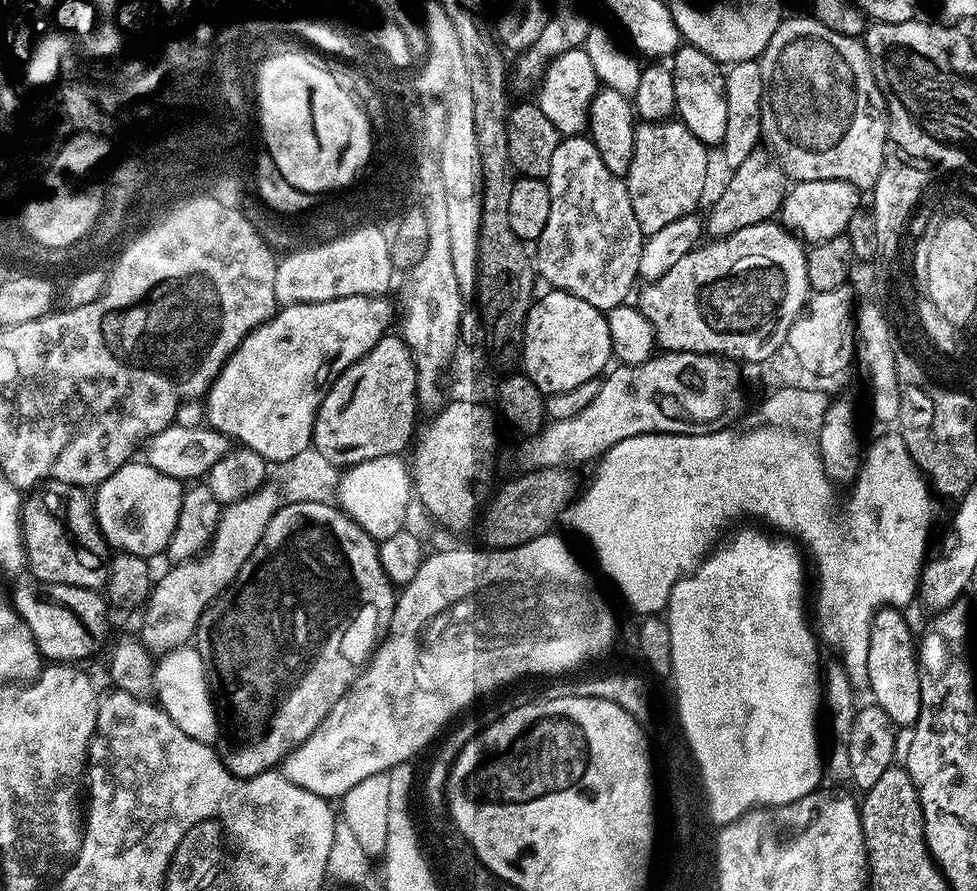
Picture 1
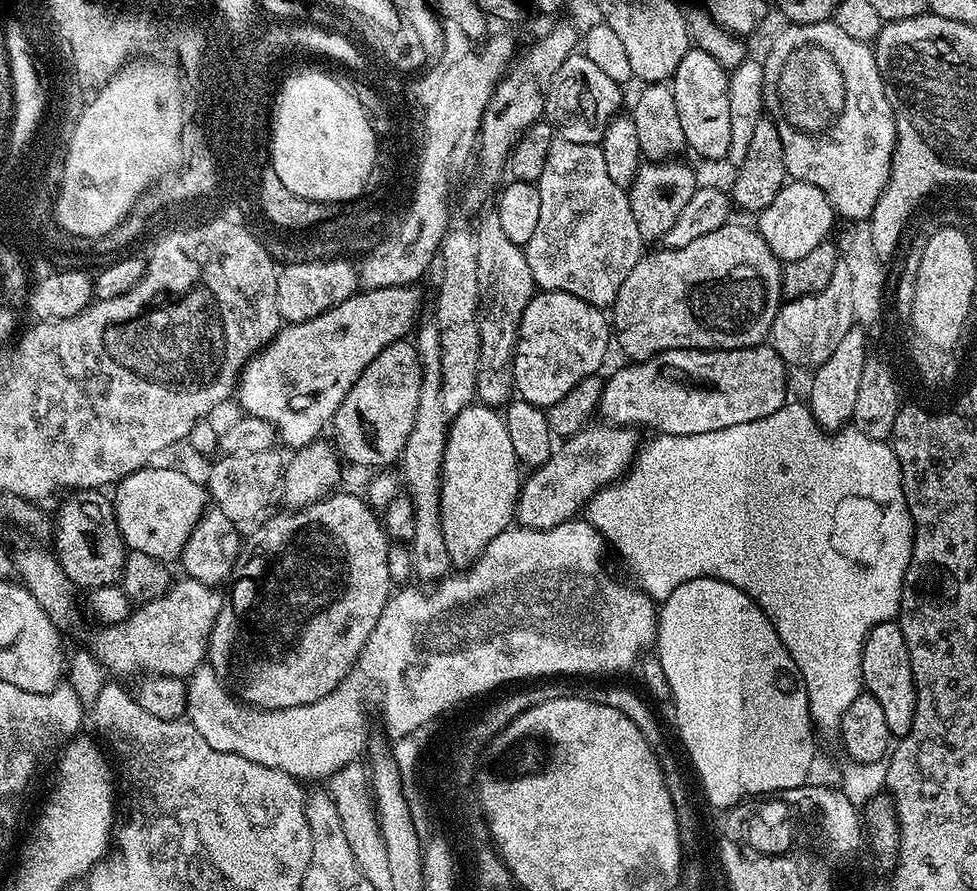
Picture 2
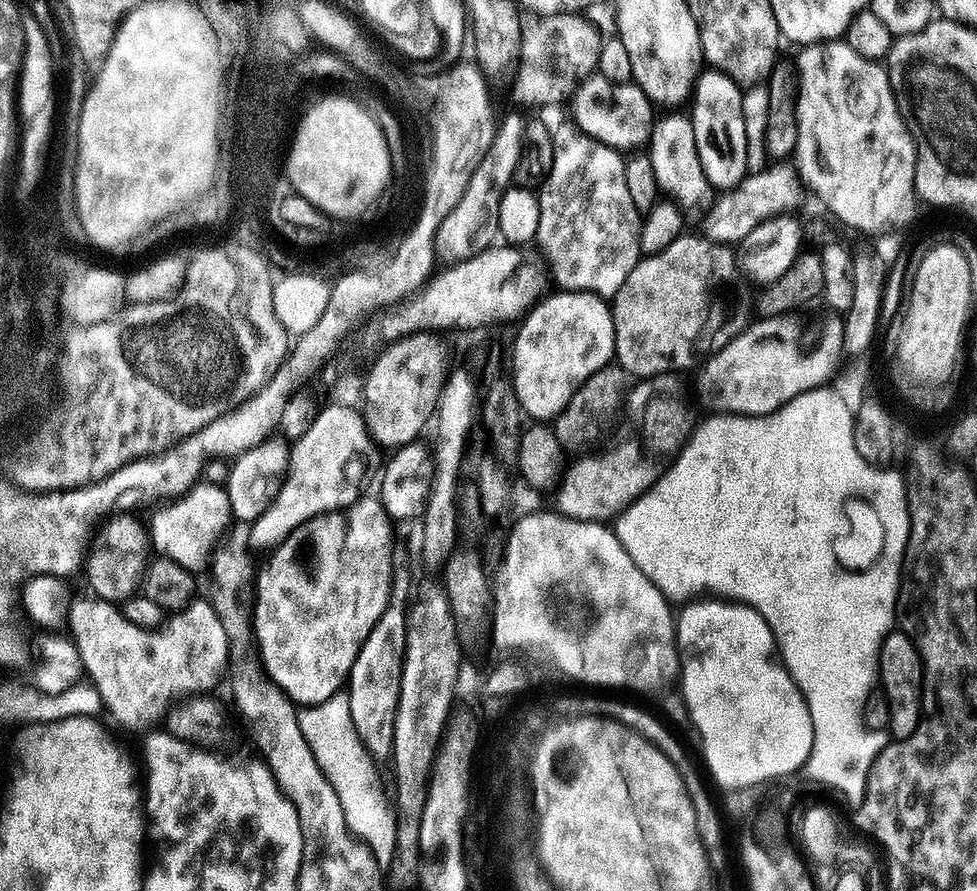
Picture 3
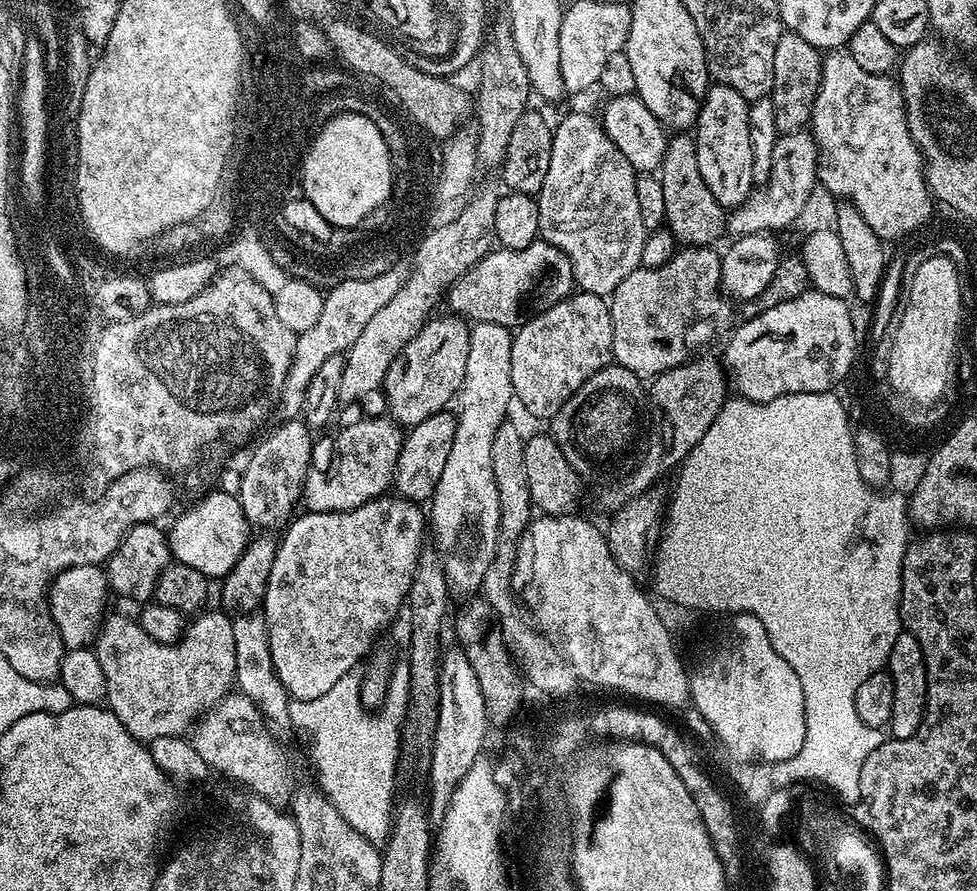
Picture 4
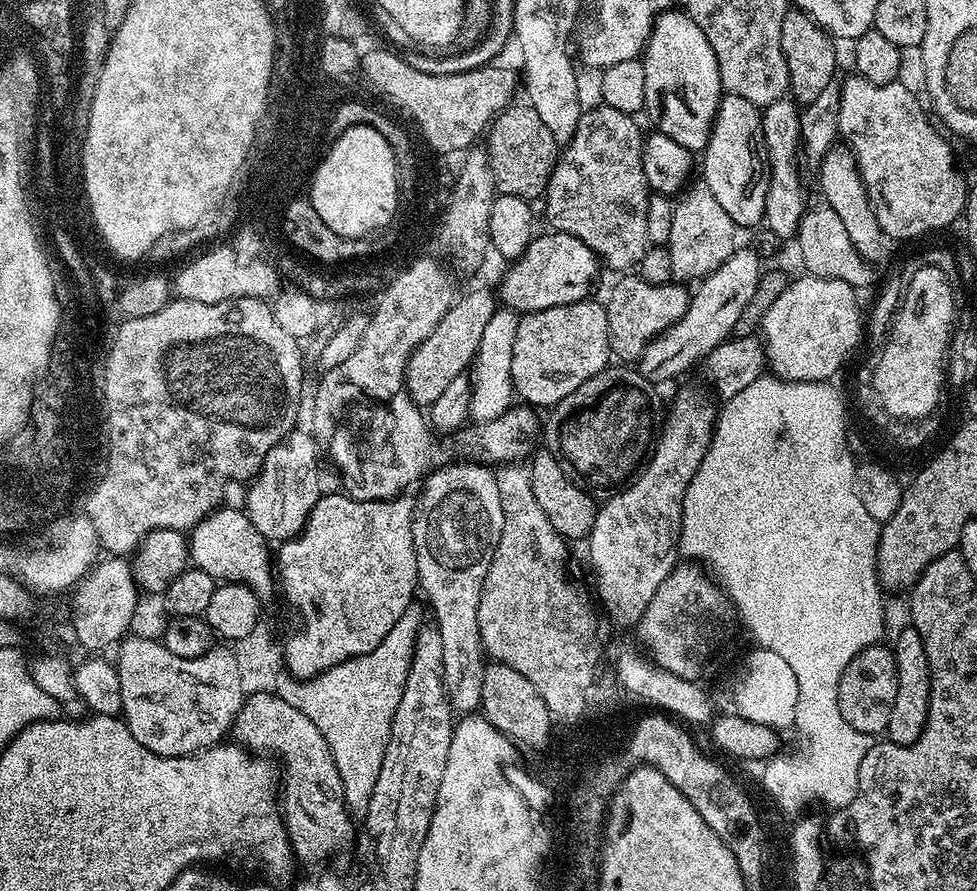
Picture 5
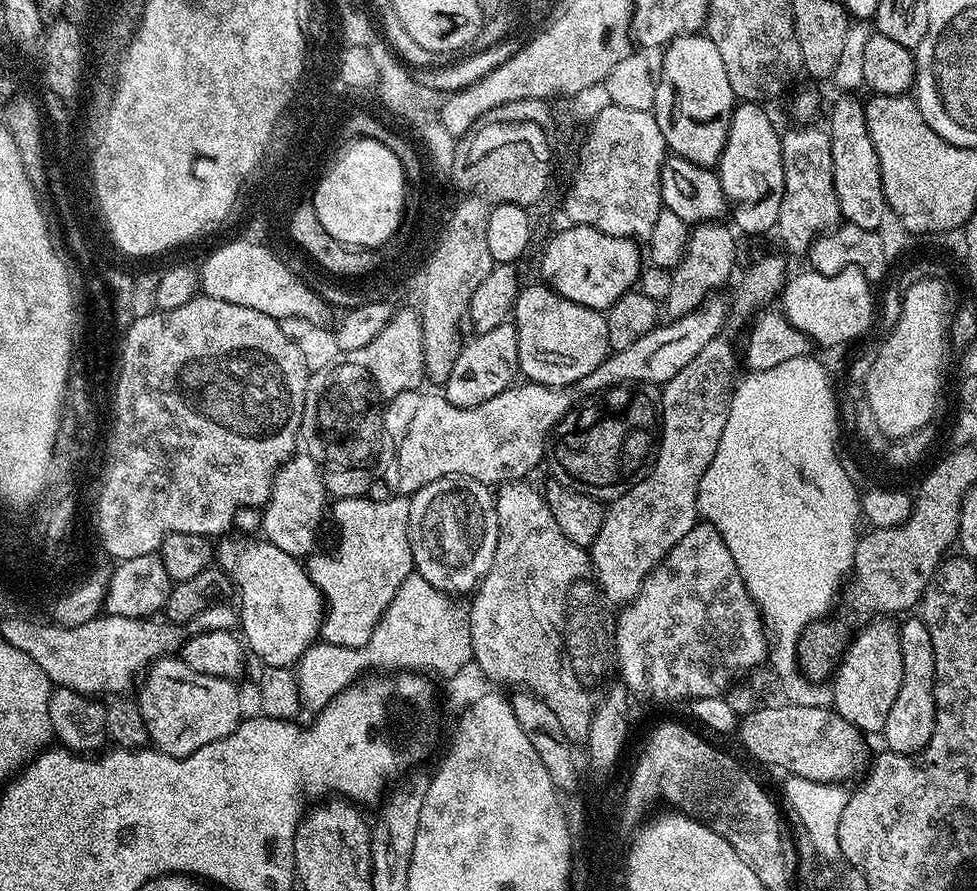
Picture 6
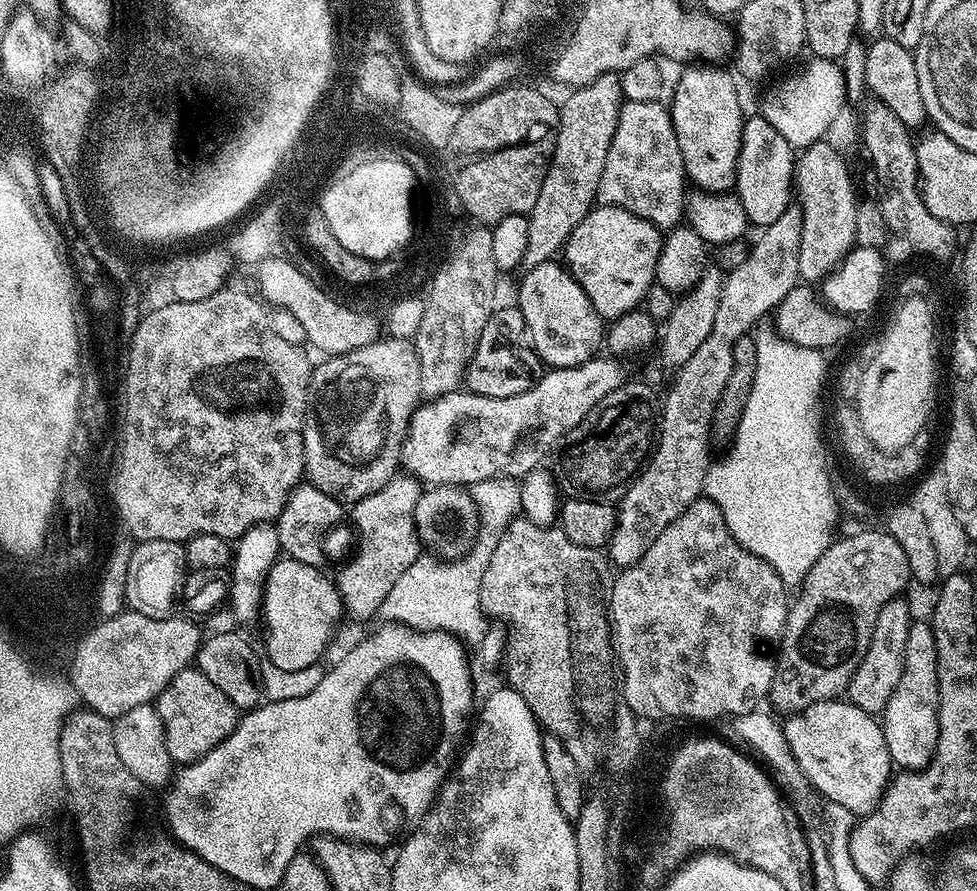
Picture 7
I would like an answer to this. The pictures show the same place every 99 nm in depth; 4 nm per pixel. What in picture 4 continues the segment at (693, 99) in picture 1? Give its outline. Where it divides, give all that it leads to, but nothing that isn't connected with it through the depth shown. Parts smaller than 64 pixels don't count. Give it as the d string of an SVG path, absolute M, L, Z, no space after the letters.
M713 83L700 103L700 113L694 125L694 139L698 150L698 170L702 170L702 182L714 194L725 210L733 210L746 202L754 191L758 165L754 158L754 146L750 142L749 101L725 84Z

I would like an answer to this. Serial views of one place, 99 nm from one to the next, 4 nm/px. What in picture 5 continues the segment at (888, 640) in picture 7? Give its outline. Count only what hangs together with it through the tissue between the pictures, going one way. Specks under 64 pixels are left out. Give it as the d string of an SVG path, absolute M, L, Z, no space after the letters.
M881 642L859 652L838 682L838 710L842 710L842 718L846 718L854 730L862 730L862 734L873 738L879 737L879 732L880 735L887 733L890 710L894 710L894 698L898 698L896 654L886 645Z

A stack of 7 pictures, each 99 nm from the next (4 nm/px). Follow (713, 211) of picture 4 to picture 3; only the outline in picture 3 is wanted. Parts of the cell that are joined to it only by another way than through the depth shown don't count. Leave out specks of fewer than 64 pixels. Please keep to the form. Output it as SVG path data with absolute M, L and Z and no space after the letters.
M672 110L669 116L655 121L652 136L646 145L646 155L650 158L650 166L654 166L654 178L657 189L666 194L667 199L680 207L685 217L699 217L713 204L714 189L702 170L702 162L698 158L698 146L694 142L694 126L687 115L680 110Z

